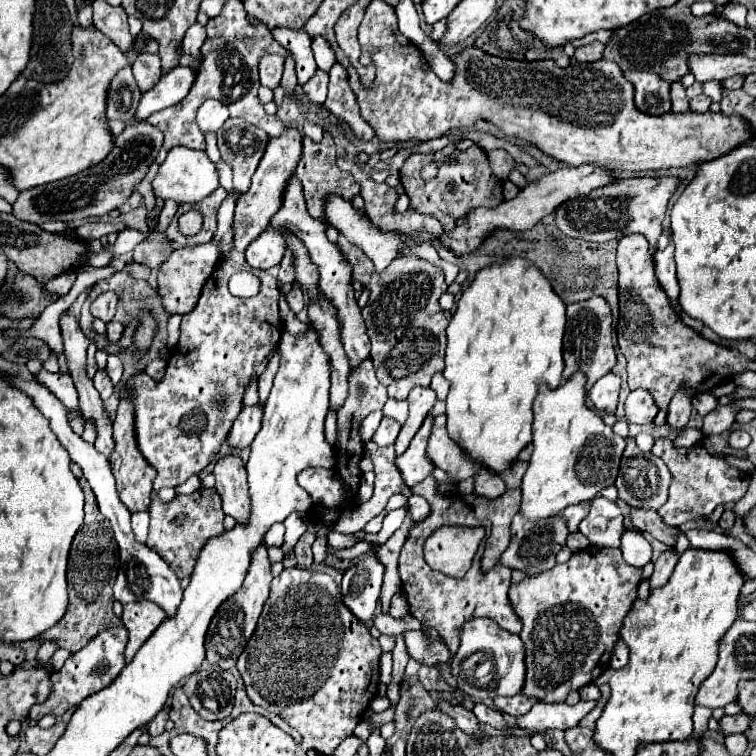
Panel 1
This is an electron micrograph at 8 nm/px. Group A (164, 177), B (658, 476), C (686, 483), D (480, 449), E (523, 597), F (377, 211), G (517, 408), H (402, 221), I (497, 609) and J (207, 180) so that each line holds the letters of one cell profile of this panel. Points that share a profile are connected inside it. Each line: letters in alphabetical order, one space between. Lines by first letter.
A J
B
C
D G
E
F H
I

